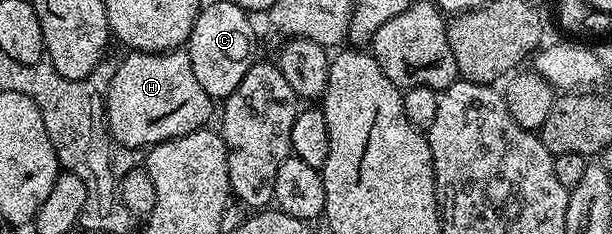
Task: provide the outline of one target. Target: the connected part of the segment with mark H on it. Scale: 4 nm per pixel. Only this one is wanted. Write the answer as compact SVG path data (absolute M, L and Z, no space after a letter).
M184 48L174 49L171 53L129 51L124 55L125 58L117 61L117 70L113 72L105 94L105 120L109 122L110 138L116 144L118 141L129 149L144 150L210 124L209 116L215 113L214 98L209 97L207 91L203 91L199 79L195 79L195 67L191 67L191 59Z

